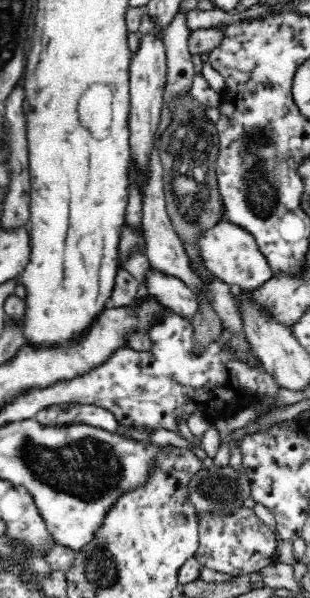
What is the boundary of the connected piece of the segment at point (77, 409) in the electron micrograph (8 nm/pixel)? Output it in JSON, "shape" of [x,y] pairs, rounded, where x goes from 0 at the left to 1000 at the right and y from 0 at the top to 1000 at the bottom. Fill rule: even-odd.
{"shape":[[[203,672],[165,676],[129,686],[123,697],[142,712],[206,712],[229,709],[287,709],[374,724],[384,711],[374,696],[342,682],[310,676]]]}

